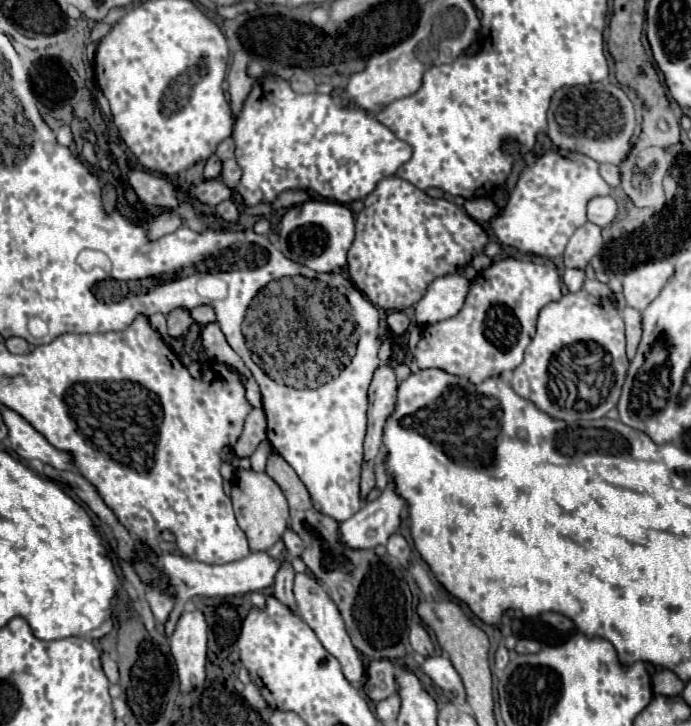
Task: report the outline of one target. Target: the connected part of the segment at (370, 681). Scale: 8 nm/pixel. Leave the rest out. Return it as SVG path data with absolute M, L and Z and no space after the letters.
M371 661L367 667L363 691L371 701L381 701L391 693L397 693L395 667L389 661Z

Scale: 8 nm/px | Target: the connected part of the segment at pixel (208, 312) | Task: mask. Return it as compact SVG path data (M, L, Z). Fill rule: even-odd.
M199 305L191 311L191 317L199 323L199 325L207 325L211 321L215 321L215 311L211 305Z

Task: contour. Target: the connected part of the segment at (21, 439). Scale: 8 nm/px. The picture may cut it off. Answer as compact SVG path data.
M1 405L1 415L5 417L5 425L9 429L11 449L23 459L39 459L43 463L53 465L55 469L73 469L73 459L69 453L55 449L39 431L33 429L19 413Z

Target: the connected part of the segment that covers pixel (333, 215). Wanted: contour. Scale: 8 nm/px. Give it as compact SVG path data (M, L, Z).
M307 201L291 207L279 227L277 249L295 263L301 263L317 273L335 271L345 265L347 251L355 237L355 219L347 205L335 201Z

